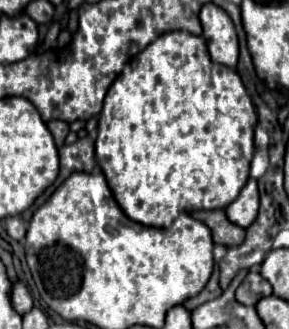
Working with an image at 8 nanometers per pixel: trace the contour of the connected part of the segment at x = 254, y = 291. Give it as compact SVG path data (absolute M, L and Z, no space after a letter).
M249 271L247 277L243 279L243 283L237 287L237 301L239 303L245 303L245 305L255 305L259 299L263 297L269 297L273 293L271 285L267 279L261 277L261 273L257 271Z

